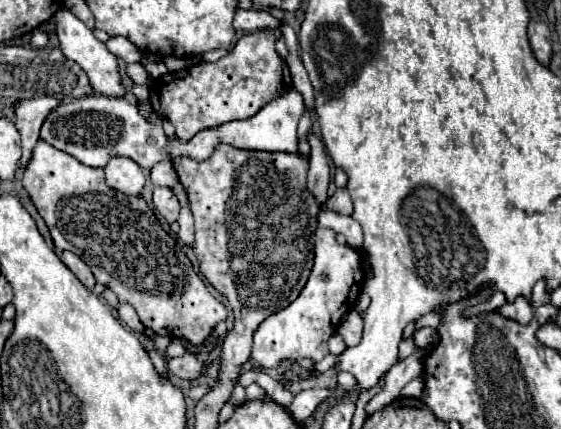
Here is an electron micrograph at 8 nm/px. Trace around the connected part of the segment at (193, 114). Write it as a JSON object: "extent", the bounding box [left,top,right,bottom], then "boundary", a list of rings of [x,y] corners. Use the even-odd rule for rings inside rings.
{"extent":[151,30,291,142],"boundary":[[[257,30],[245,34],[231,54],[213,64],[195,64],[185,70],[167,72],[151,84],[151,108],[175,126],[181,142],[189,142],[201,130],[255,116],[267,102],[291,90],[289,68],[277,54],[275,42],[273,30]]]}

